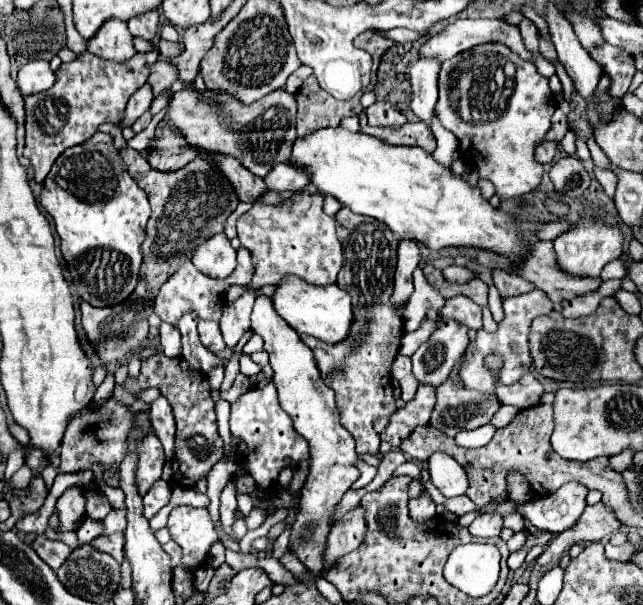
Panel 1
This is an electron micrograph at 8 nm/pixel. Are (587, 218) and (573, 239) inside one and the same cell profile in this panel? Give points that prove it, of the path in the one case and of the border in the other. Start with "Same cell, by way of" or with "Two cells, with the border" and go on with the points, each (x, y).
Same cell, by way of (586, 232)

